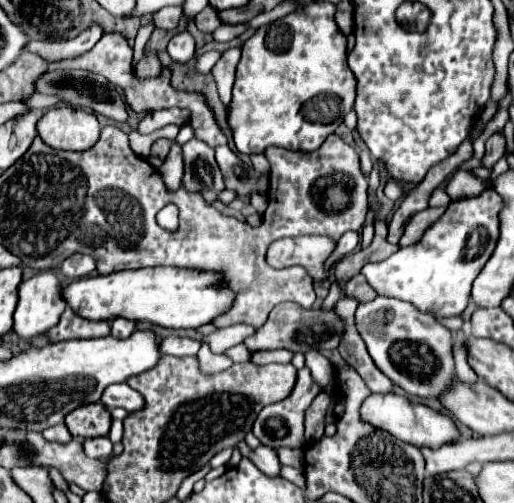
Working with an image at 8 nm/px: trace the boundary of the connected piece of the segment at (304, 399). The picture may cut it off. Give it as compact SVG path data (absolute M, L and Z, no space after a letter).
M301 368L297 374L297 384L291 392L289 398L285 398L283 402L277 404L269 404L265 406L255 424L253 424L253 434L261 440L261 444L269 446L269 448L279 448L279 446L287 446L287 448L299 448L303 442L303 414L309 408L309 404L313 402L313 398L321 392L321 386L313 380L309 368Z

